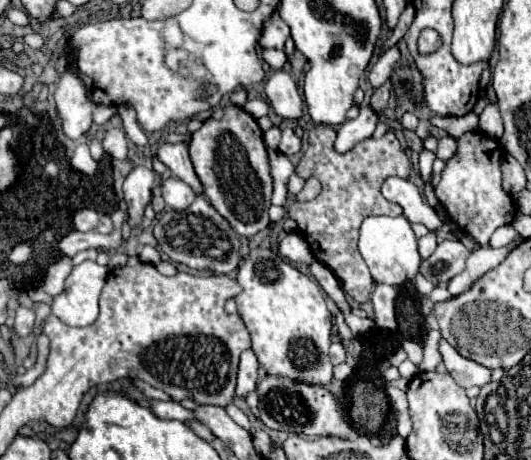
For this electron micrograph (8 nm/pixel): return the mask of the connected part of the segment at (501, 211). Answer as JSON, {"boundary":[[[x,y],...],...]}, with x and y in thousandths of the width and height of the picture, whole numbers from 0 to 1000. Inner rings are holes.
{"boundary":[[[876,289],[861,302],[861,311],[861,337],[842,350],[819,424],[842,454],[853,485],[887,507],[906,528],[906,537],[917,537],[925,507],[936,493],[962,485],[970,472],[966,433],[944,407],[947,320],[921,298],[906,298],[902,289]]]}

